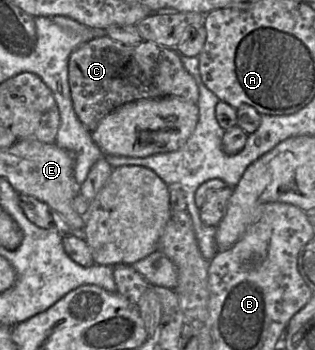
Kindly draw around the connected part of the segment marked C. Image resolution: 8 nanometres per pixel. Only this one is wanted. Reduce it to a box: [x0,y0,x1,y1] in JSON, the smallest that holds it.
[68,36,198,132]

